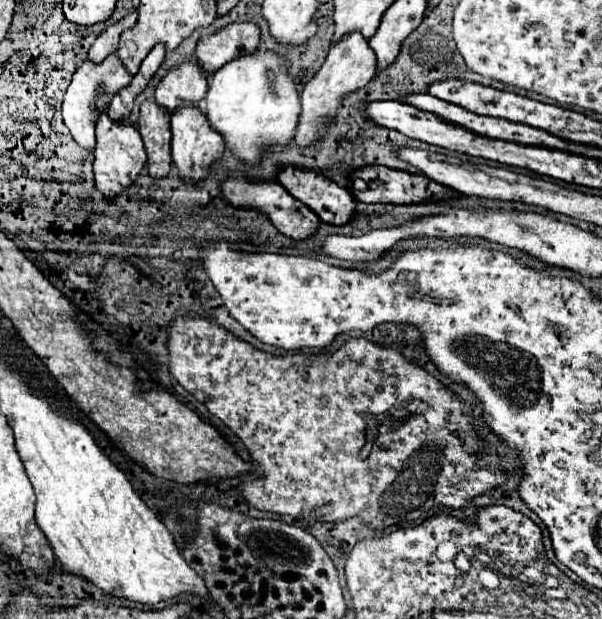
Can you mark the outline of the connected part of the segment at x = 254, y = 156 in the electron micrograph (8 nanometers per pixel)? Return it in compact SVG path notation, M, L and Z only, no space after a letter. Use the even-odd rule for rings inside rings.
M272 51L240 55L218 69L206 93L206 117L210 127L224 137L226 147L238 161L248 165L260 163L264 147L290 145L300 115L300 97L294 79L284 67L284 57Z

